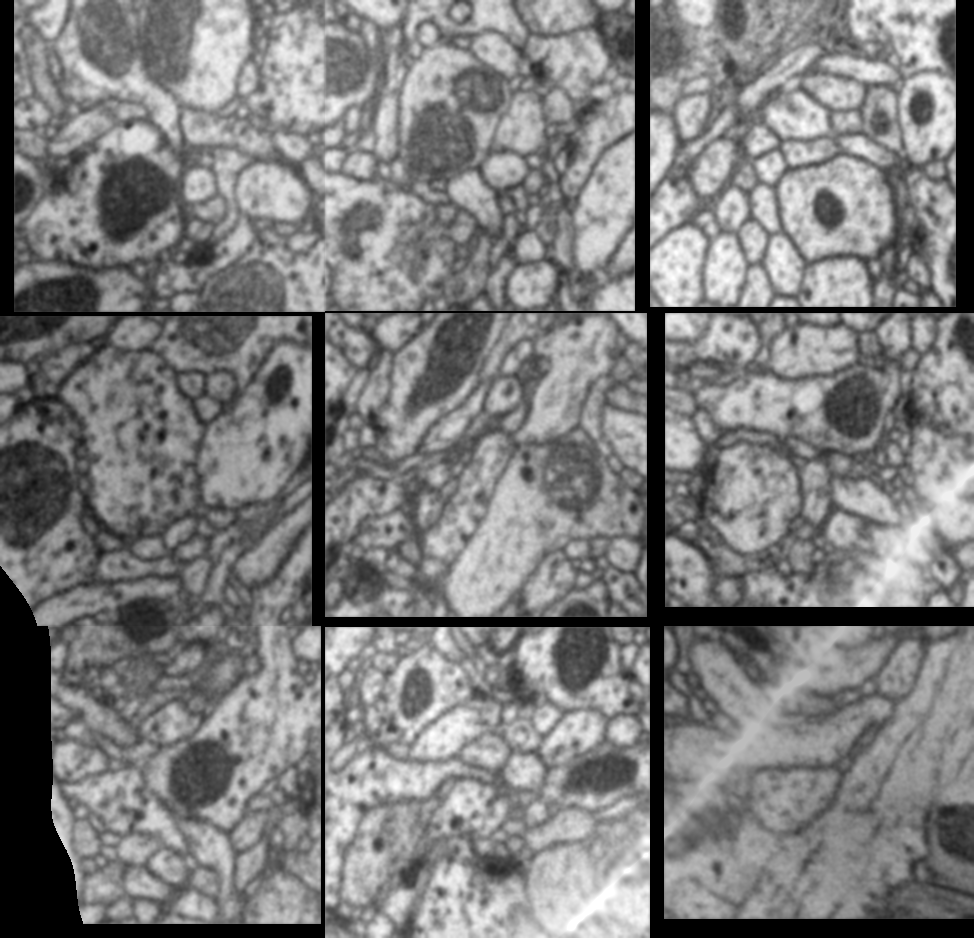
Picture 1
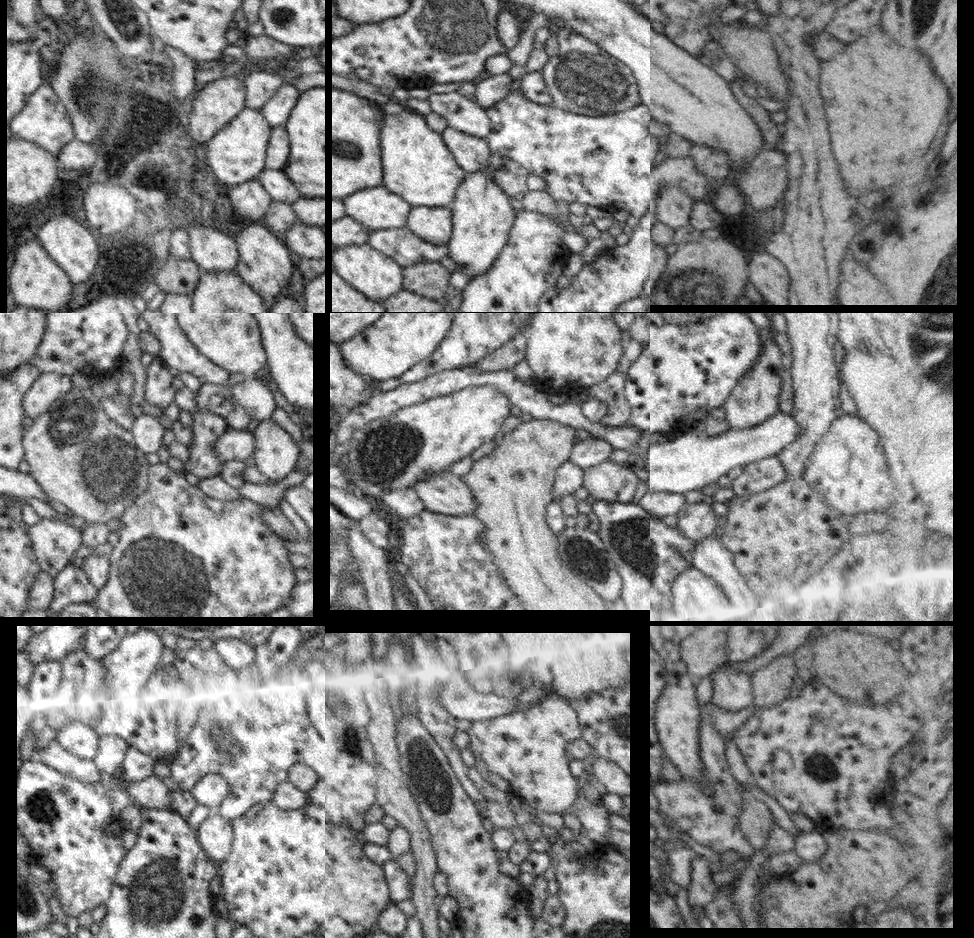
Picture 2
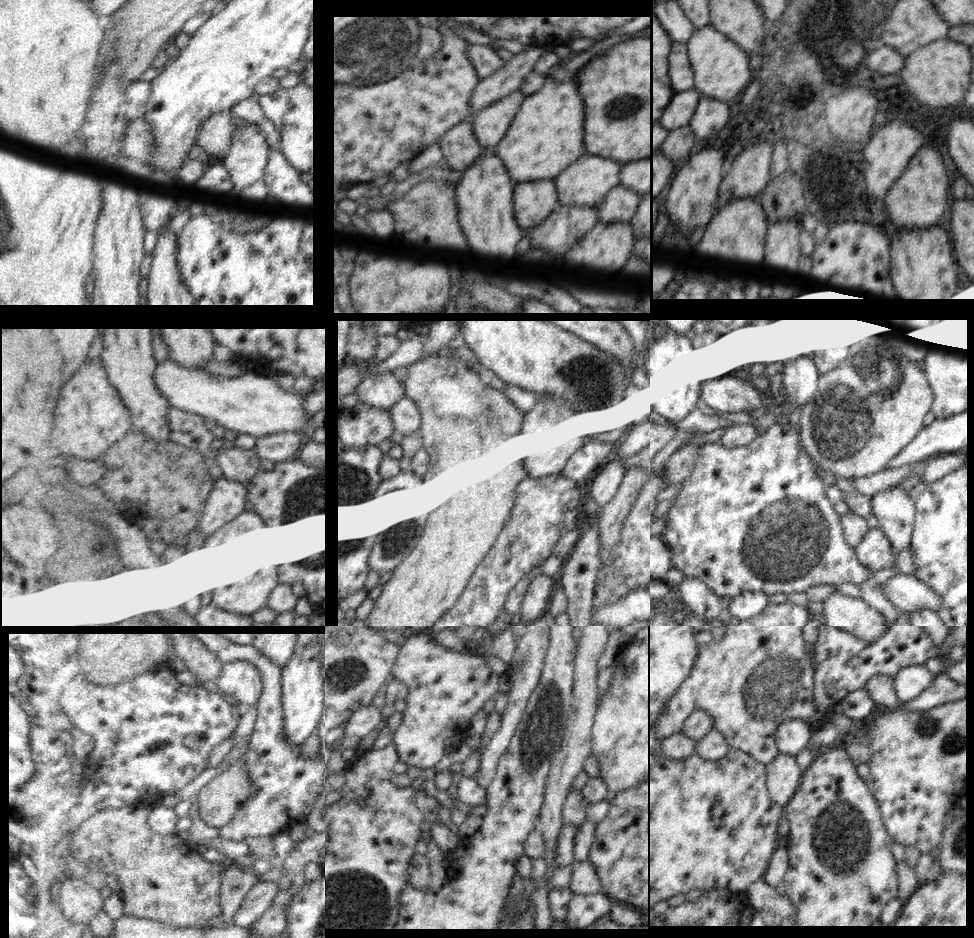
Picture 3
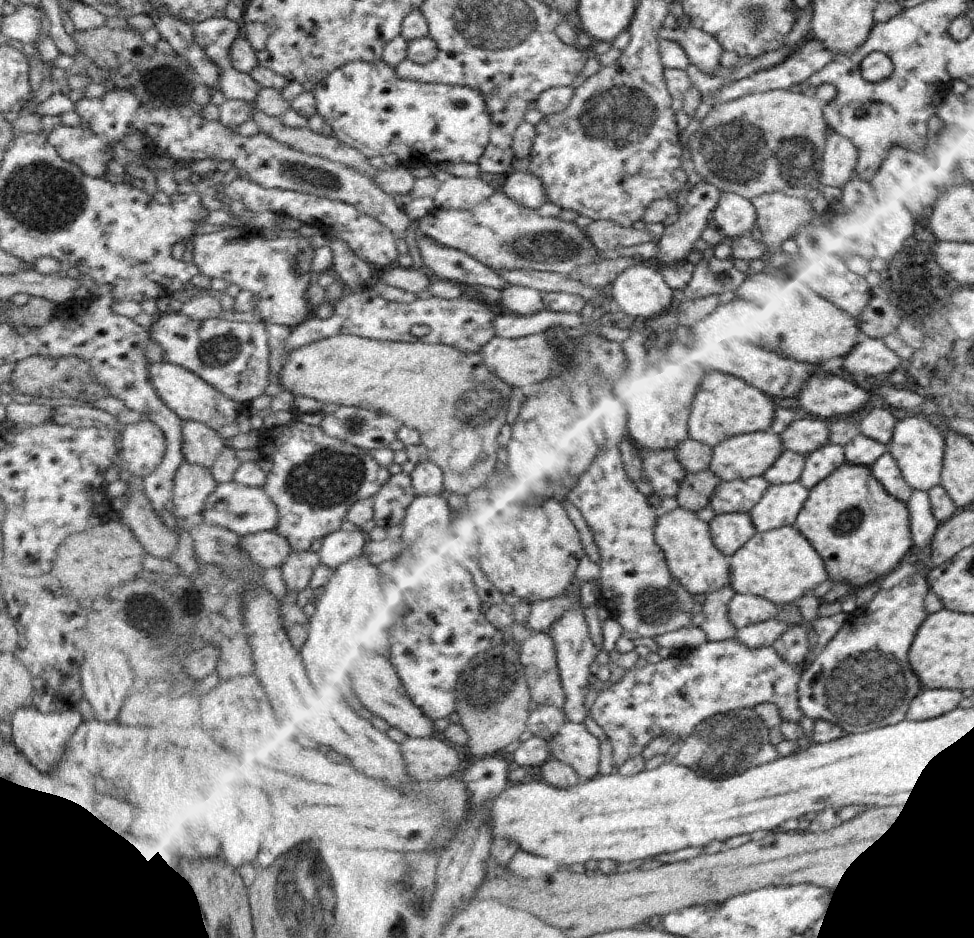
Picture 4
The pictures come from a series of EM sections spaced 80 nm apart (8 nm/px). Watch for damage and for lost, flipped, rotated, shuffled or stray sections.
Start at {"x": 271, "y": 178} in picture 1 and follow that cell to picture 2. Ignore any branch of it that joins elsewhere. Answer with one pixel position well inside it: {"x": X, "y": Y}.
{"x": 126, "y": 669}

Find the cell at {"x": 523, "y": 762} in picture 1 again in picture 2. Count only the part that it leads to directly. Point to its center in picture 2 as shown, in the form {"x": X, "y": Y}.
{"x": 747, "y": 637}

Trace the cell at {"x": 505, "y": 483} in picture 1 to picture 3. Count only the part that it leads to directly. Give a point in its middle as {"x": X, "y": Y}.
{"x": 472, "y": 439}

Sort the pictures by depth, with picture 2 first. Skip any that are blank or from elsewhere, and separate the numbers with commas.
2, 3, 4, 1

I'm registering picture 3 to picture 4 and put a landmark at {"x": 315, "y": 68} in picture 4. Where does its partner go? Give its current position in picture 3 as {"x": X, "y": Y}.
{"x": 626, "y": 806}

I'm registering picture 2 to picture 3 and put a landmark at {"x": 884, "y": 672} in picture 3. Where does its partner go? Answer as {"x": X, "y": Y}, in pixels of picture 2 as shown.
{"x": 115, "y": 731}

